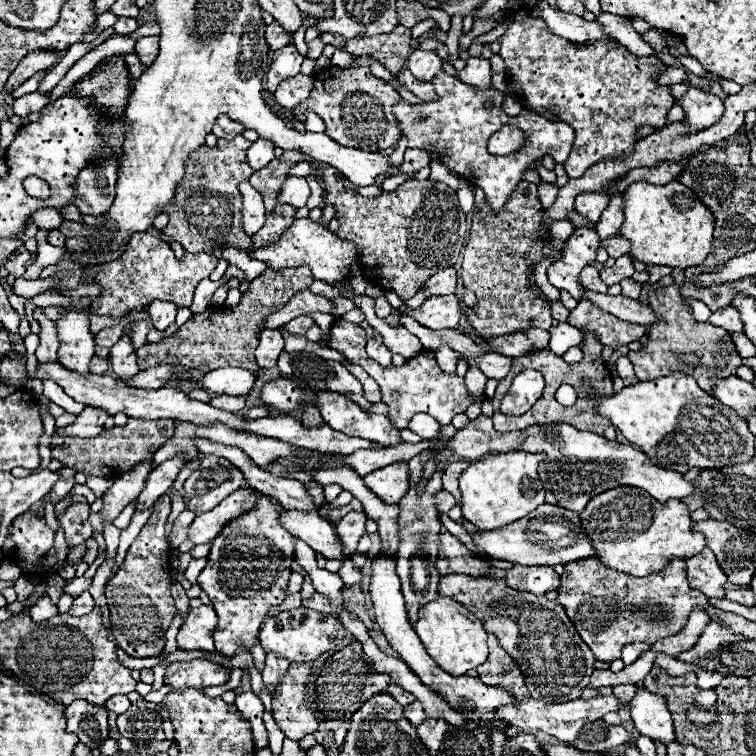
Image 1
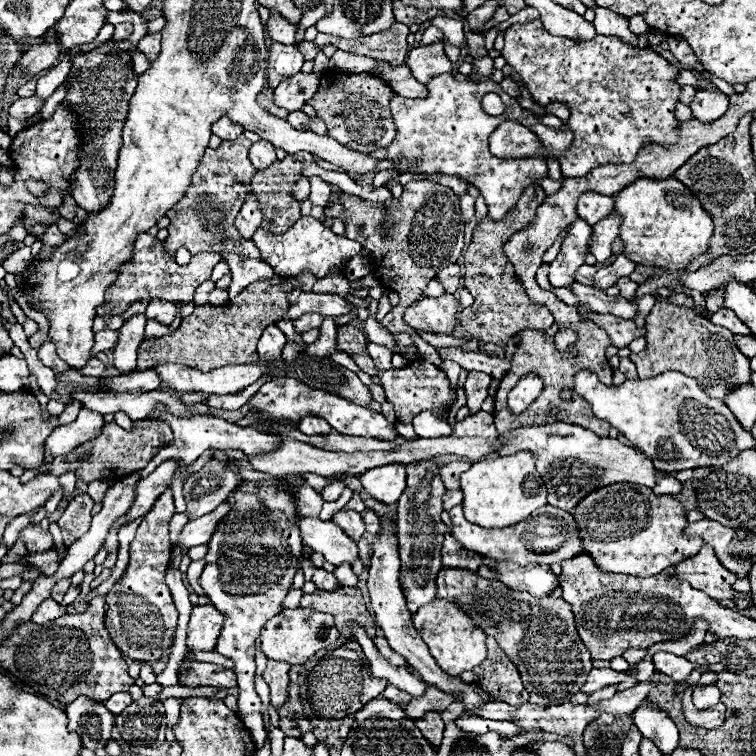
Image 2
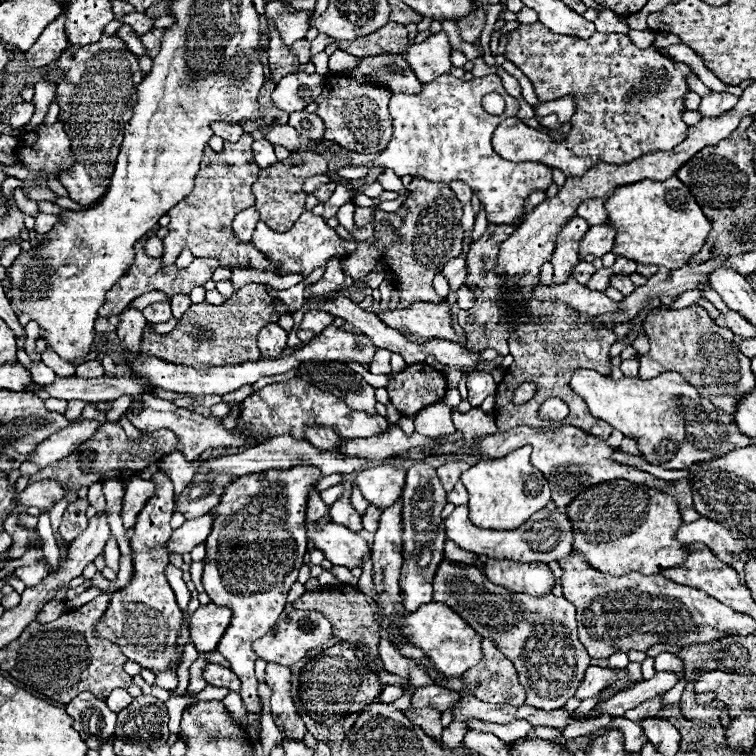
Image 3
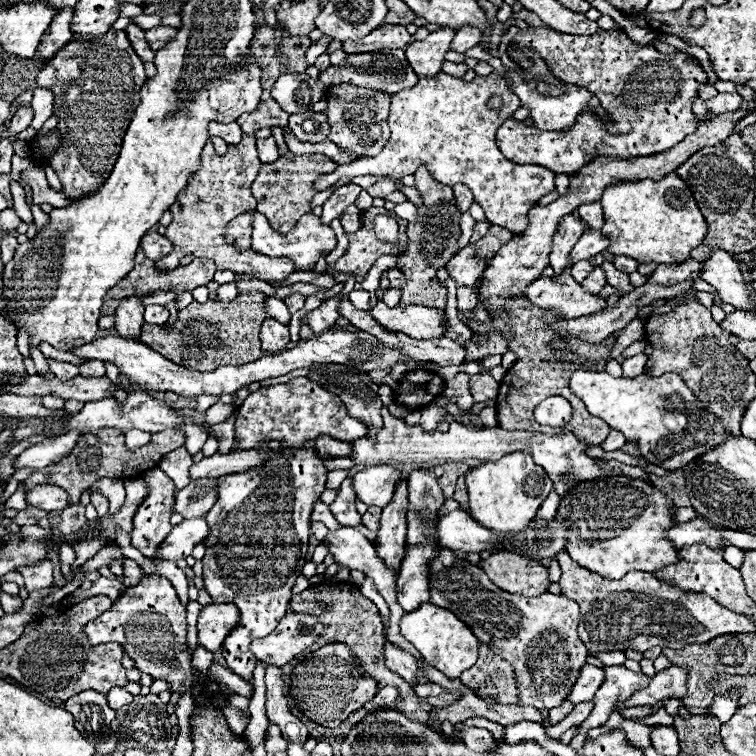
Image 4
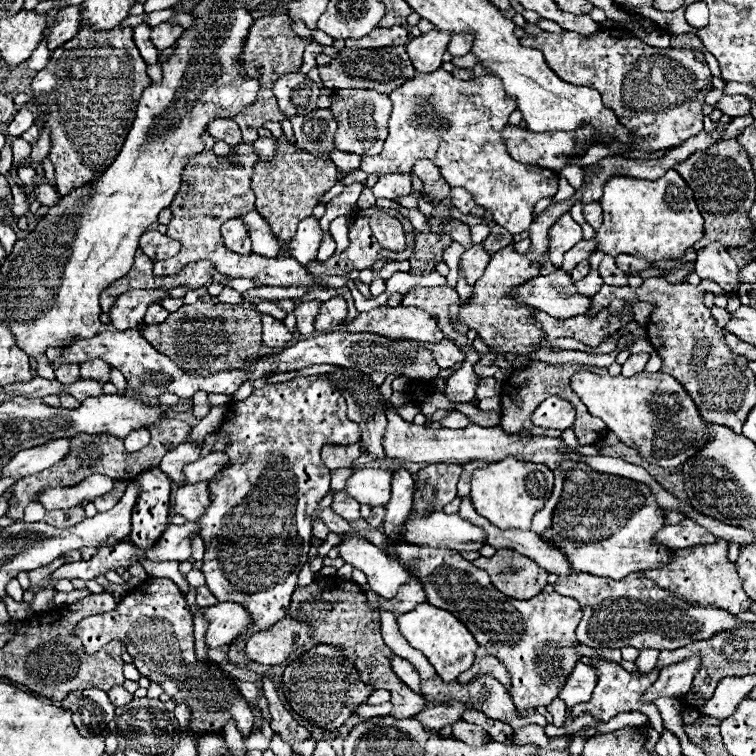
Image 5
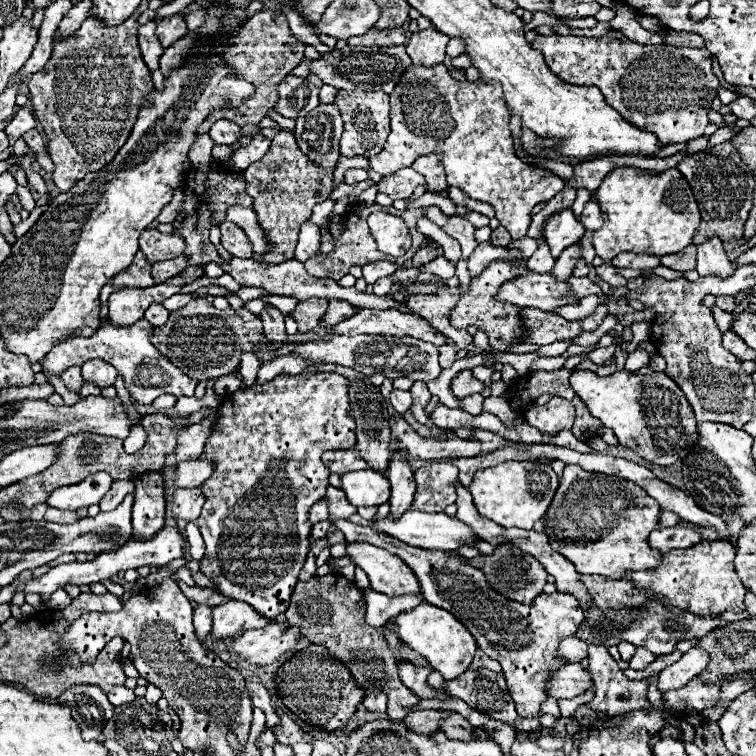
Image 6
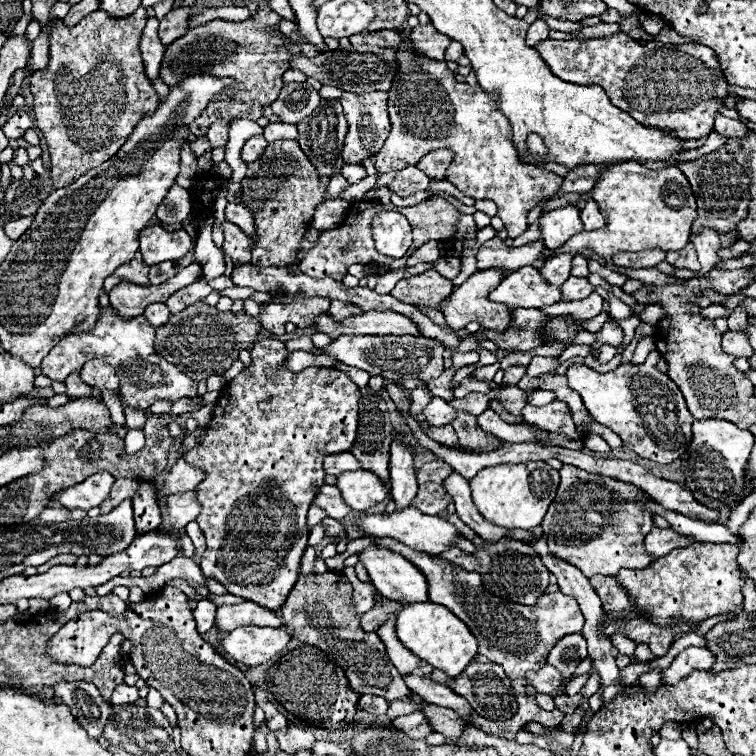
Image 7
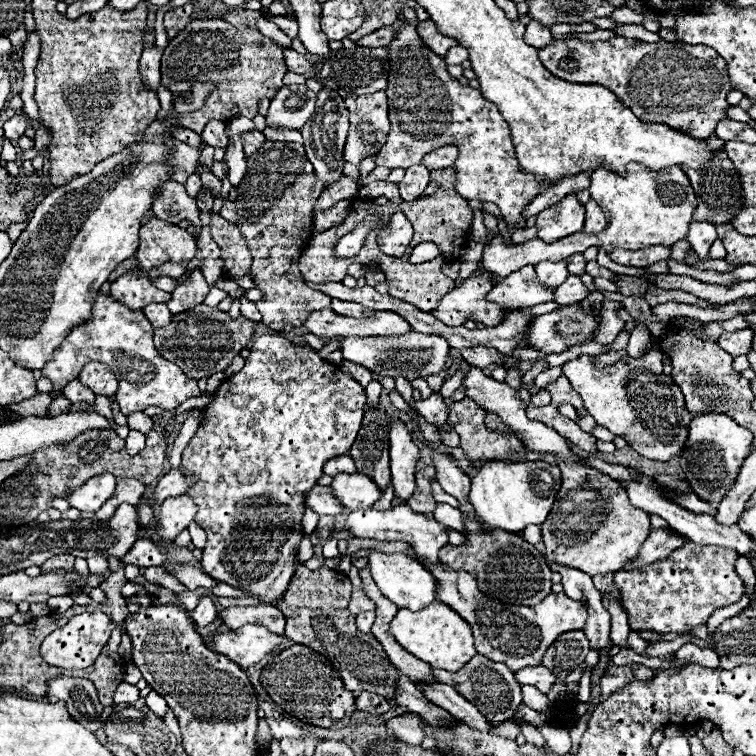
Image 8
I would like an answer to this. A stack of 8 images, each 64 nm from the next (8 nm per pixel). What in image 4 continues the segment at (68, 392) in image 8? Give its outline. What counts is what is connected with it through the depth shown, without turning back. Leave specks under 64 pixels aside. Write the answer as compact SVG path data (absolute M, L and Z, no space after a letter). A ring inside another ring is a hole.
M48 358L48 366L50 366L50 370L54 372L54 376L60 378L60 380L70 380L72 376L78 376L78 366L74 366L74 364L58 362L58 360Z

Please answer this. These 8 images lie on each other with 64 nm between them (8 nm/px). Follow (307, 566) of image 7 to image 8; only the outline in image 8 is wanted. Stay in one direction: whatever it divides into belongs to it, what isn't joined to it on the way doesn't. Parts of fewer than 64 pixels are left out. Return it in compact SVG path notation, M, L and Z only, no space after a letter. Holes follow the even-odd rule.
M304 536L304 538L300 540L300 552L298 552L298 562L300 562L300 564L304 564L304 562L308 562L308 560L310 560L312 556L314 556L314 546L310 544L308 536Z

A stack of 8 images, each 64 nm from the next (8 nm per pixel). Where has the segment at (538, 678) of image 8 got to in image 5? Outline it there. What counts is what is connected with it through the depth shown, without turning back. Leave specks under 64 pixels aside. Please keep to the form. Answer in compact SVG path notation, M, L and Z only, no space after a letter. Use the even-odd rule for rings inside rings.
M578 662L576 668L572 670L572 674L568 676L568 680L566 680L558 698L564 700L568 706L588 702L592 698L594 688L596 688L596 680L598 680L596 668Z

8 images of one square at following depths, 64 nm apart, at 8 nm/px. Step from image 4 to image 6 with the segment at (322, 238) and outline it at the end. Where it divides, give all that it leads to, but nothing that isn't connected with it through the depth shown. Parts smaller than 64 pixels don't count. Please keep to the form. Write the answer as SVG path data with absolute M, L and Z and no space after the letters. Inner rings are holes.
M230 208L226 218L230 222L234 222L234 224L240 224L240 228L244 228L244 232L248 234L248 238L254 244L254 252L256 254L272 252L272 244L268 242L266 234L264 234L258 218L256 218L256 212L252 208ZM306 220L300 226L298 244L296 244L296 260L306 262L308 258L318 254L318 248L320 248L320 228L312 220Z

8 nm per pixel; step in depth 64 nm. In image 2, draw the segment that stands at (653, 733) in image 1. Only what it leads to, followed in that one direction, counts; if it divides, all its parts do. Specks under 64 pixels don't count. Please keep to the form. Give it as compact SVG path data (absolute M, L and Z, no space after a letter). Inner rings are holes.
M644 698L634 710L632 720L644 738L650 738L662 754L672 754L678 746L678 728L676 724L660 710L654 702Z

